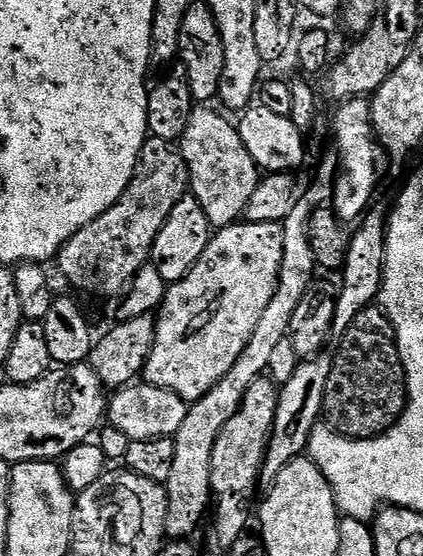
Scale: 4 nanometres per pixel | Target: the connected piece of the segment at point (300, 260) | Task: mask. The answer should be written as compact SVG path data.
M326 136L323 144L311 146L311 158L314 158L314 180L298 195L298 200L282 222L284 228L283 262L280 265L280 274L277 277L276 290L259 323L255 326L251 340L240 353L238 360L231 366L231 371L223 376L209 393L205 393L197 402L189 406L188 414L180 425L179 432L174 435L175 455L171 464L171 473L165 483L168 492L167 520L165 521L166 535L173 540L183 540L190 537L199 522L202 520L212 501L211 480L211 453L214 451L215 440L221 430L238 411L246 396L246 390L259 377L268 371L269 359L274 347L288 337L291 316L295 307L303 298L303 293L315 280L317 273L316 258L312 242L309 239L309 225L315 210L326 207L333 199L334 184L340 171L340 151L336 147L336 139Z

